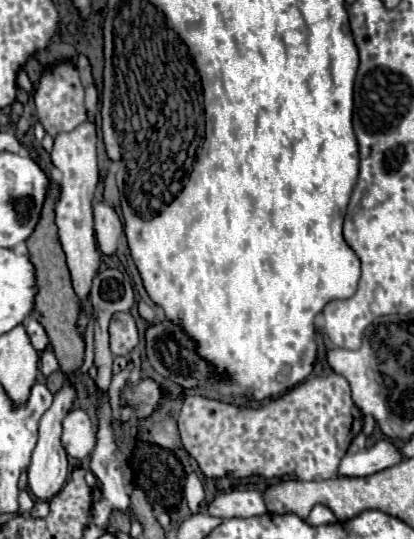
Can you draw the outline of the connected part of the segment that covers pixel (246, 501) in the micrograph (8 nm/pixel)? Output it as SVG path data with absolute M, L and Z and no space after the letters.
M253 486L246 489L233 488L228 492L214 497L214 501L208 505L208 513L218 519L230 519L230 517L254 517L264 515L266 503L260 491Z

